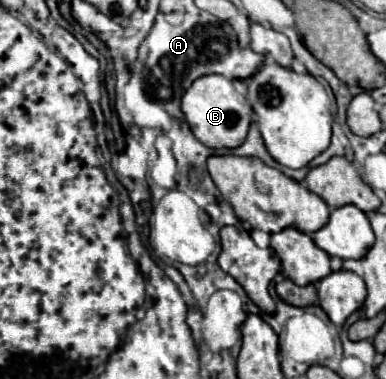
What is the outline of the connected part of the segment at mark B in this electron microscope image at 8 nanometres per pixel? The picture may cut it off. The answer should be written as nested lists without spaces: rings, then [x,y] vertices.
[[[218,75],[200,77],[198,81],[194,81],[194,85],[182,97],[182,113],[194,137],[210,149],[220,149],[220,147],[234,149],[242,145],[250,129],[252,115],[254,115],[250,103],[246,101],[244,95],[240,95],[234,89],[232,81],[226,77],[218,77]]]

